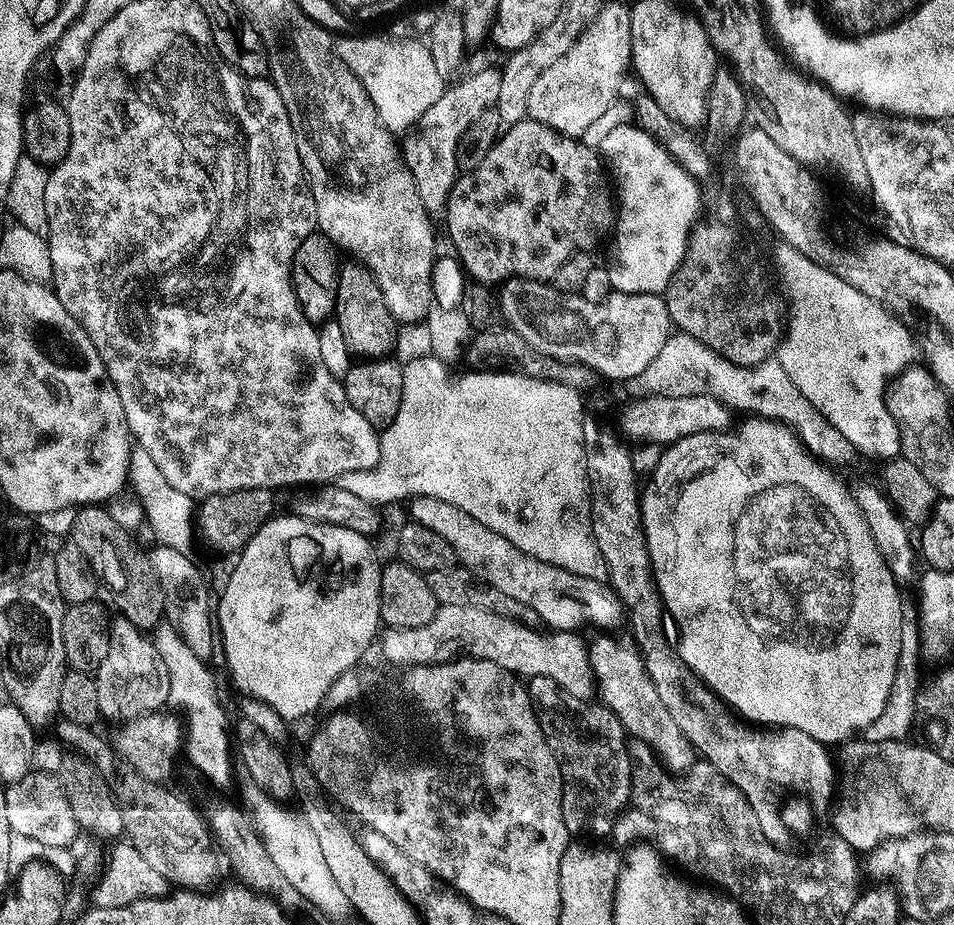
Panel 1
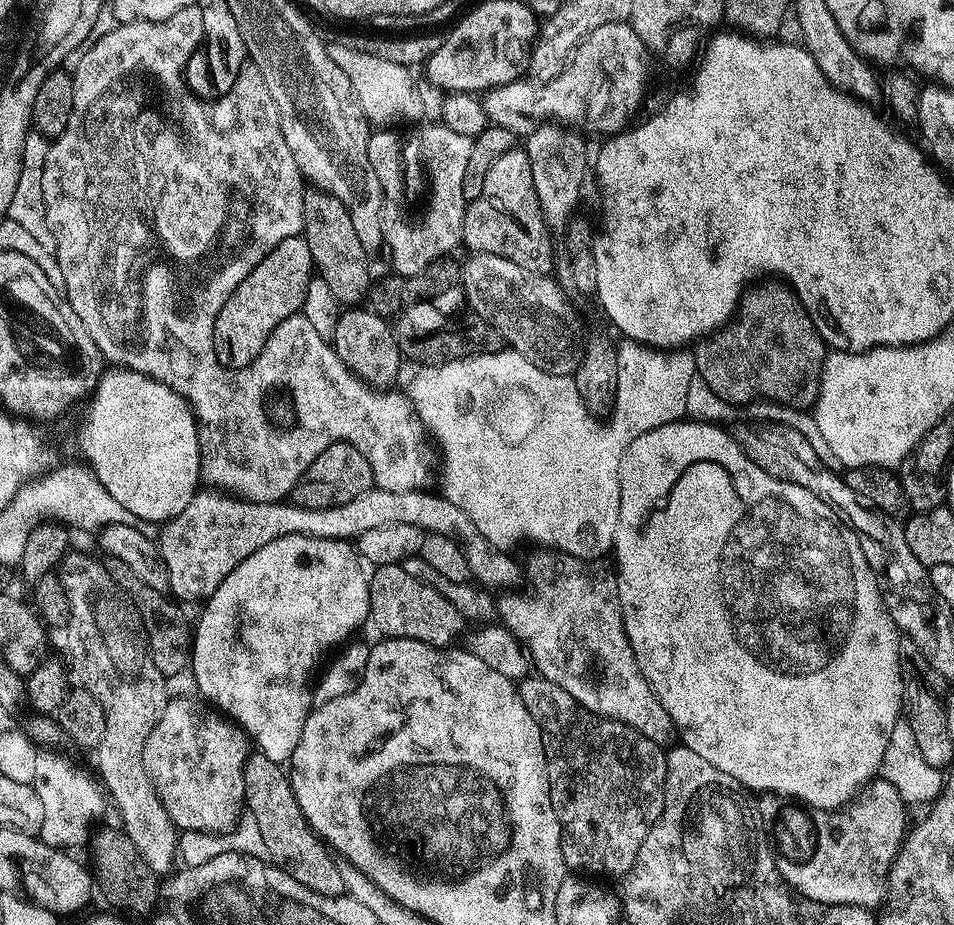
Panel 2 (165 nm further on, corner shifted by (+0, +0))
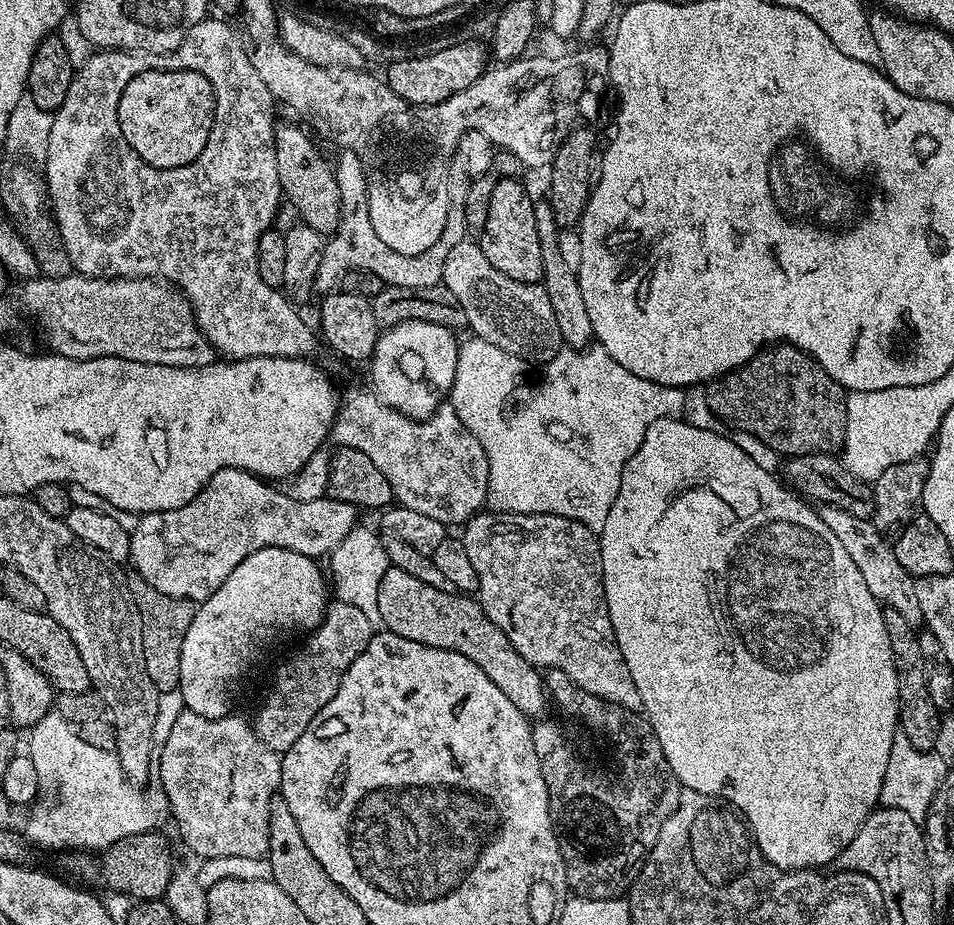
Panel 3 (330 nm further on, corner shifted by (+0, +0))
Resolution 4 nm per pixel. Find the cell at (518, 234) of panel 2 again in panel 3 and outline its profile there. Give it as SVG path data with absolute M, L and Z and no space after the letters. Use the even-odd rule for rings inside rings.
M519 179L499 180L494 186L494 194L490 194L490 218L486 218L484 231L478 236L480 249L486 258L490 258L490 266L527 284L538 284L544 279L542 246L538 242L538 226L534 226L535 209L536 204Z

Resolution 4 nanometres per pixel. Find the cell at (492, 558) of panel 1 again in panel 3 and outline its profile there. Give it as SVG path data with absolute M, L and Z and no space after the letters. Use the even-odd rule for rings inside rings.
M241 468L218 470L214 478L186 506L178 510L165 512L146 512L139 517L136 532L131 533L130 560L136 563L139 579L145 584L154 586L167 596L199 602L210 598L230 574L234 574L234 566L238 566L250 554L263 548L285 548L298 554L306 554L313 558L327 557L342 542L352 529L357 527L358 509L354 504L341 500L325 498L314 502L298 502L290 498L287 491L278 489L269 481L247 472Z

